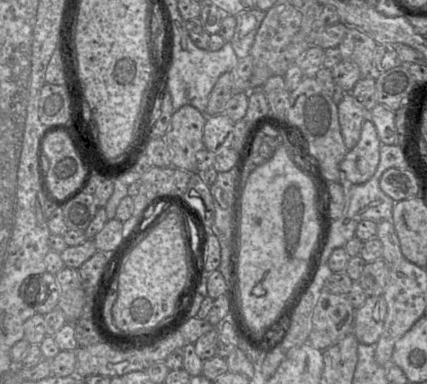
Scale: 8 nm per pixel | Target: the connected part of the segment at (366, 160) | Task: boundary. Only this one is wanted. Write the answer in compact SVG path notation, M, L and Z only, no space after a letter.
M365 120L358 143L348 150L340 163L344 180L352 184L362 184L368 181L378 167L381 144L375 125L371 120Z

